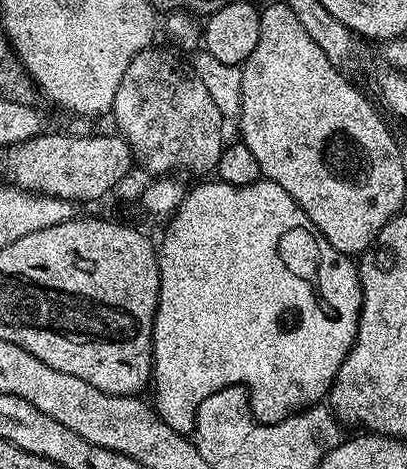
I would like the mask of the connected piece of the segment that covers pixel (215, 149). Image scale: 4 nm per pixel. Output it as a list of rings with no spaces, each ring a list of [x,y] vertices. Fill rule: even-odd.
[[[155,48],[141,50],[132,58],[126,72],[123,73],[111,112],[111,117],[115,119],[117,125],[116,130],[128,141],[134,162],[151,173],[150,176],[177,175],[181,173],[179,171],[212,172],[225,146],[223,140],[225,120],[192,66],[163,49]]]

